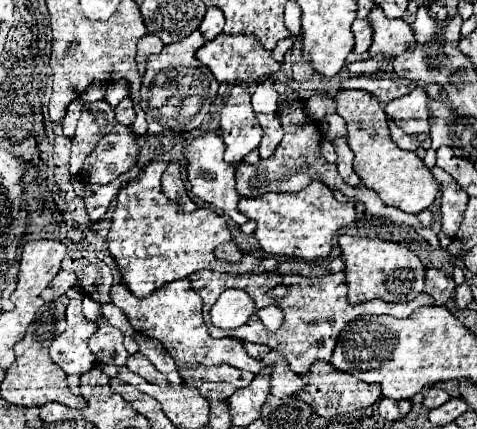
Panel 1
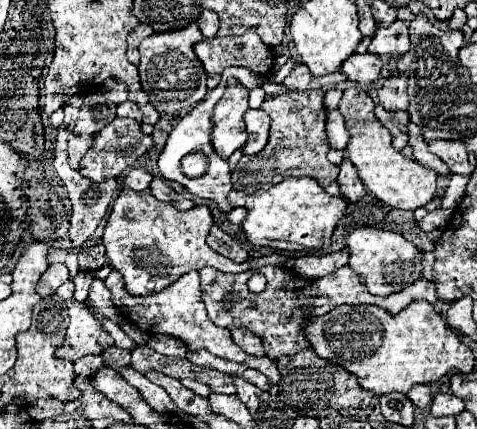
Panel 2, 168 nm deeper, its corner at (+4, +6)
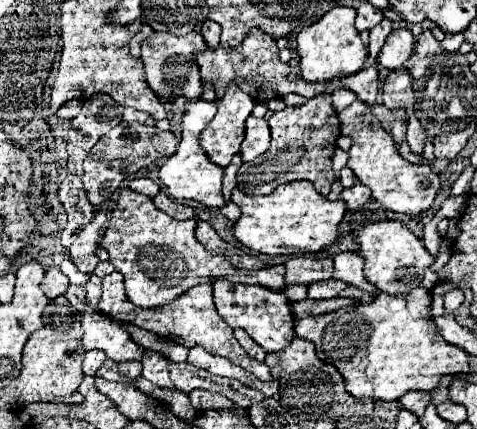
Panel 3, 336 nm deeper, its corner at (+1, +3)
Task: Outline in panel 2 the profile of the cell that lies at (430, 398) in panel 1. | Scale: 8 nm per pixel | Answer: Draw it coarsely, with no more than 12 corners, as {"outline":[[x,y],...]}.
{"outline":[[414,385],[406,397],[414,407],[432,403],[430,385]]}

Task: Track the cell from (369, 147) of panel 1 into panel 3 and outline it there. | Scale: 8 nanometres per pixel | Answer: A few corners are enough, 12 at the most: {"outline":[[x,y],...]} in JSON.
{"outline":[[361,100],[339,112],[347,166],[381,206],[411,216],[441,186],[401,158]]}

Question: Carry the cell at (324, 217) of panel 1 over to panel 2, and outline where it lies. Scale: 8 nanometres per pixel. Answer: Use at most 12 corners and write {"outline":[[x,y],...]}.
{"outline":[[314,179],[232,191],[252,245],[322,249],[346,211]]}

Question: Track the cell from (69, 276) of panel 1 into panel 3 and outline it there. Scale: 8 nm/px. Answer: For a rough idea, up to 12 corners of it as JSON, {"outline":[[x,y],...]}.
{"outline":[[57,266],[49,268],[41,290],[49,300],[65,294],[67,278]]}

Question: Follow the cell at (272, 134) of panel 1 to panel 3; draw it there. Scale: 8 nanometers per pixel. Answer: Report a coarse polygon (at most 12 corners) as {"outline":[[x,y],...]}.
{"outline":[[249,116],[241,144],[243,162],[269,148],[265,118]]}

